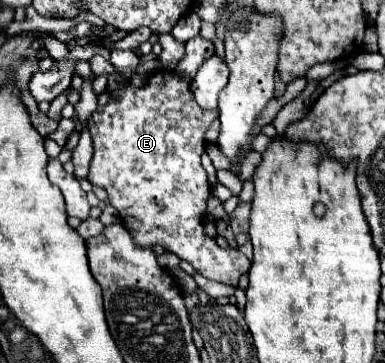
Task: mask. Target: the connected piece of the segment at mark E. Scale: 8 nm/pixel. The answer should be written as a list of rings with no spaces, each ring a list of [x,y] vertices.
[[[163,69],[151,73],[141,87],[125,83],[123,87],[109,91],[109,103],[103,109],[97,107],[87,119],[87,131],[93,139],[93,159],[87,181],[107,191],[109,203],[117,209],[121,221],[127,225],[135,245],[143,249],[161,245],[165,251],[171,251],[179,259],[191,263],[195,271],[203,277],[237,287],[239,277],[249,271],[251,261],[239,249],[219,247],[215,239],[205,233],[203,227],[211,187],[207,181],[207,173],[201,165],[201,155],[205,153],[207,145],[205,131],[215,121],[215,117],[219,117],[219,111],[201,109],[197,101],[193,101],[189,85],[191,77],[181,77],[181,73]]]

